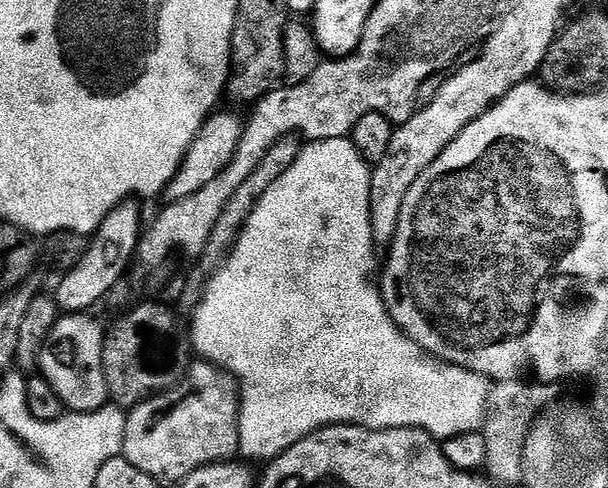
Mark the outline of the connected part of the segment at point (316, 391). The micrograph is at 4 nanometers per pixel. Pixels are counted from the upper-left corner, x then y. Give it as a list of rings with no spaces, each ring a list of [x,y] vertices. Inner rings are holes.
[[[346,138],[343,140],[314,140],[306,143],[300,149],[298,157],[295,158],[291,166],[287,169],[278,180],[266,190],[261,198],[257,200],[257,205],[254,206],[253,213],[247,218],[238,234],[237,242],[233,247],[233,251],[227,257],[223,270],[217,271],[213,276],[209,277],[207,285],[204,287],[199,305],[192,313],[193,317],[193,332],[191,328],[191,348],[194,353],[197,352],[202,361],[210,364],[215,364],[219,368],[225,369],[239,385],[239,399],[241,402],[241,417],[239,418],[239,438],[241,439],[239,445],[240,455],[245,455],[246,461],[249,460],[265,460],[264,462],[272,461],[274,458],[281,455],[291,446],[295,446],[303,438],[307,438],[313,432],[319,432],[322,428],[331,428],[334,426],[356,426],[358,428],[422,428],[423,431],[428,432],[434,438],[448,438],[450,436],[458,436],[459,434],[467,434],[468,432],[476,432],[485,423],[485,407],[487,406],[487,398],[489,397],[489,390],[491,387],[490,381],[486,377],[481,376],[477,372],[469,372],[465,368],[456,368],[454,364],[446,364],[443,360],[438,360],[436,356],[430,356],[417,345],[414,340],[407,338],[397,329],[396,322],[391,318],[391,314],[387,310],[385,300],[381,296],[380,287],[375,283],[369,275],[373,272],[373,255],[375,249],[373,247],[373,231],[371,230],[371,182],[373,181],[373,174],[370,165],[366,164],[365,159],[359,154],[359,150],[355,150],[352,139]]]

